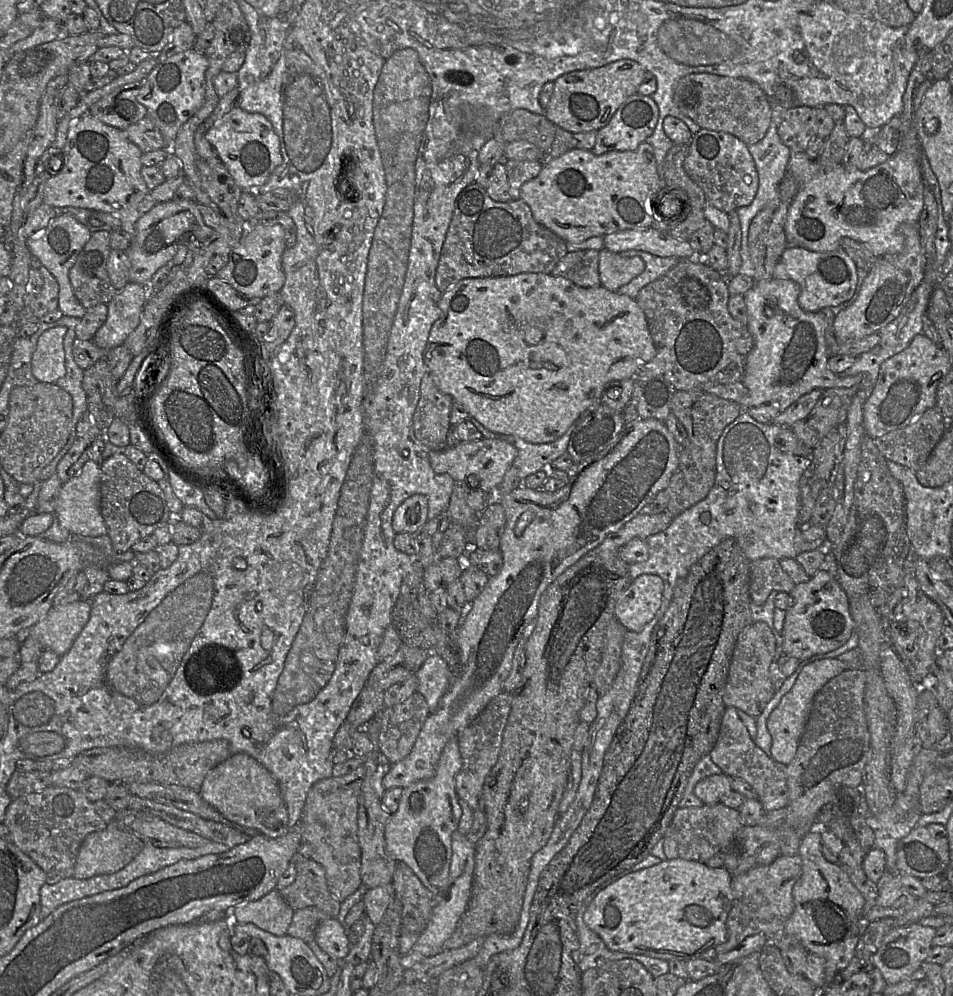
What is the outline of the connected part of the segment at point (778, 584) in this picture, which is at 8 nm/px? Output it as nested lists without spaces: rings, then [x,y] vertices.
[[[761,558],[751,561],[750,599],[752,604],[764,604],[772,591],[790,593],[795,585],[782,568],[780,560]]]

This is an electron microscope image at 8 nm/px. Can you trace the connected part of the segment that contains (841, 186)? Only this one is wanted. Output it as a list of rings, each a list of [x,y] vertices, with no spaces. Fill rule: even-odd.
[[[916,142],[916,147],[899,147],[888,160],[868,170],[845,166],[843,163],[831,170],[821,170],[805,151],[791,151],[787,173],[797,179],[800,188],[788,207],[784,223],[787,243],[822,252],[837,250],[841,248],[843,238],[851,238],[866,245],[878,257],[900,253],[905,243],[900,232],[901,225],[918,223],[924,206],[923,196],[927,186],[922,177],[920,157],[921,150]]]

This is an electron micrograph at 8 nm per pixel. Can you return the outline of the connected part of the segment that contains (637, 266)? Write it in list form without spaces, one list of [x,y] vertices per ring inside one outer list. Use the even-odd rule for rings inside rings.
[[[606,249],[599,252],[601,285],[610,291],[618,292],[644,269],[645,262],[640,257],[622,257]]]

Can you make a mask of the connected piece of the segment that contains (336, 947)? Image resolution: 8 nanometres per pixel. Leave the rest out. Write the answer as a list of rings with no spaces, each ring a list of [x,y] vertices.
[[[336,917],[327,918],[319,923],[315,931],[315,939],[328,954],[343,960],[351,950],[348,928]]]

